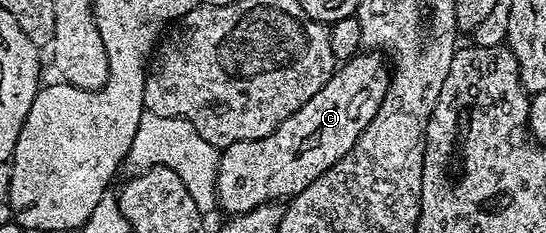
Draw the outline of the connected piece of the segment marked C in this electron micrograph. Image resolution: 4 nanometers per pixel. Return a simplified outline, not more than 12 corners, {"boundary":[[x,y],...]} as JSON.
{"boundary":[[360,51],[273,134],[219,154],[231,216],[317,182],[391,85]]}

